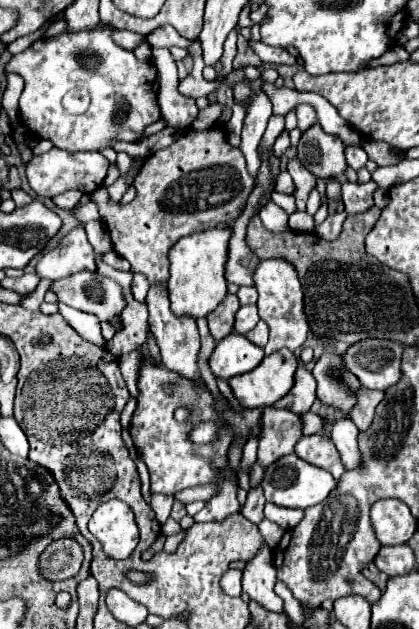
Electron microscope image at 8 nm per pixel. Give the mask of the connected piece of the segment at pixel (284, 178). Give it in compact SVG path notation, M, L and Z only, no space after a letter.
M280 172L280 176L276 178L276 186L274 186L276 192L282 192L282 194L292 194L294 192L294 182L292 182L292 176L288 172Z

